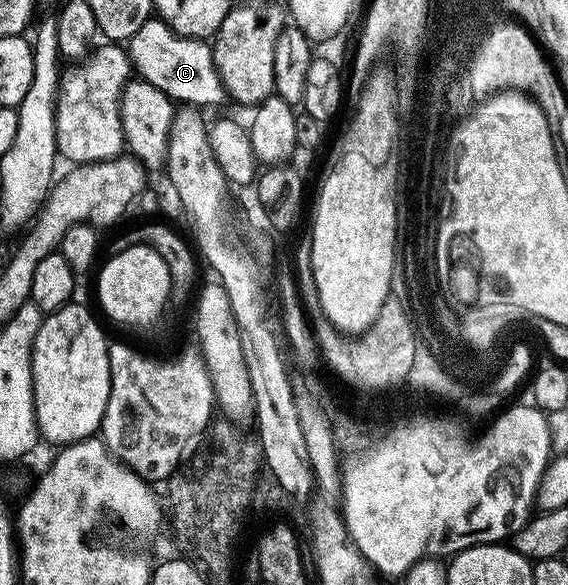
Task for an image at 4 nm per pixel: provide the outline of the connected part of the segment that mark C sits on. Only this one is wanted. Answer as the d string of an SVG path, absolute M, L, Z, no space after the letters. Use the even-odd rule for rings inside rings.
M152 16L148 22L141 24L141 28L137 28L129 40L129 57L142 81L153 84L176 103L204 108L219 106L225 99L212 47L198 38L182 38L158 16Z

